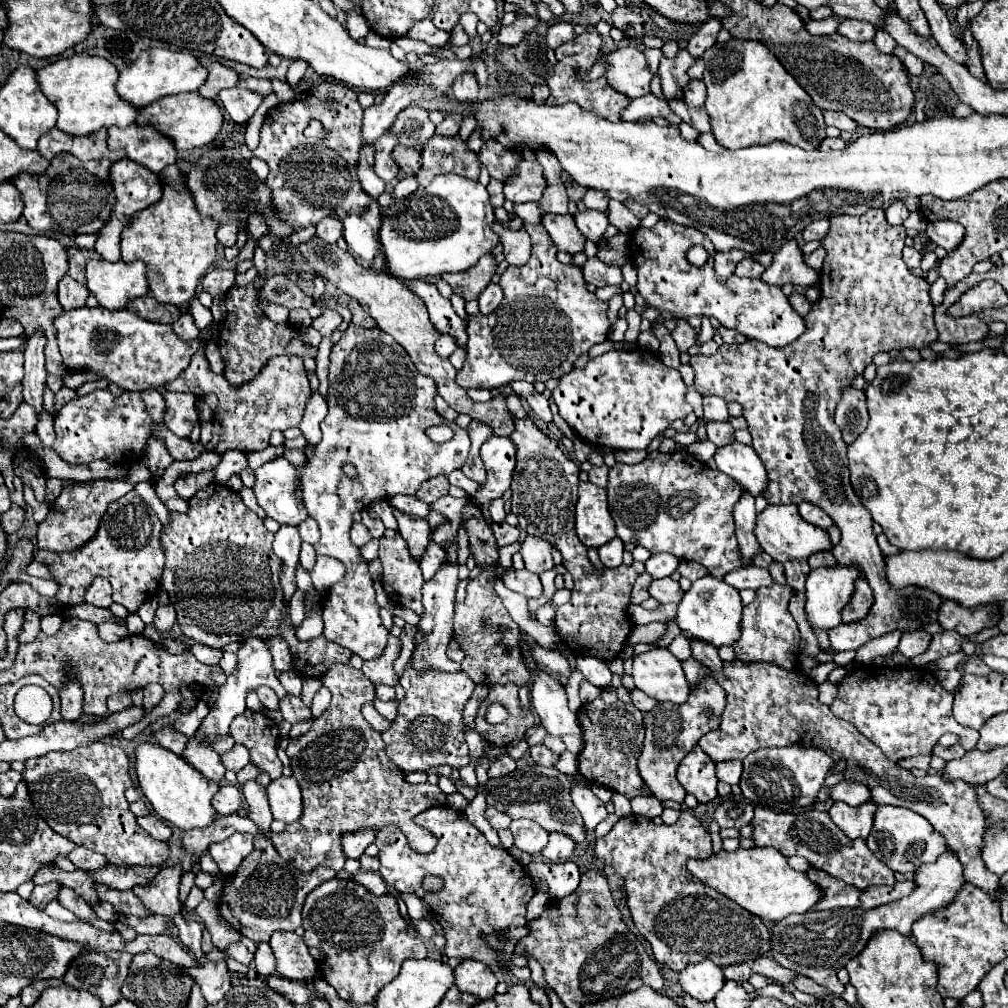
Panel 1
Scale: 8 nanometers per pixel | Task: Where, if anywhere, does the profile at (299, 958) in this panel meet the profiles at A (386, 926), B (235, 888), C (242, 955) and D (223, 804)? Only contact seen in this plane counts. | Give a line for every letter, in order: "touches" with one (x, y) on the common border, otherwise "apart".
A: touches (305, 942)
B: touches (280, 930)
C: apart
D: apart

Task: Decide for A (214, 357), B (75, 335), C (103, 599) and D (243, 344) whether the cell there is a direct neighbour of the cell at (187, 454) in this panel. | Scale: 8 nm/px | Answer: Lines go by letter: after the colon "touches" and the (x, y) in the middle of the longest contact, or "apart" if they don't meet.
A: touches (208, 362)
B: touches (186, 367)
C: apart
D: touches (260, 371)

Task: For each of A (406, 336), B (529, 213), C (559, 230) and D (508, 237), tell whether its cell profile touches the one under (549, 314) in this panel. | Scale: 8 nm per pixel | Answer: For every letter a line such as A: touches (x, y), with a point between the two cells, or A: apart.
A: touches (456, 379)
B: touches (532, 224)
C: touches (549, 236)
D: touches (531, 249)

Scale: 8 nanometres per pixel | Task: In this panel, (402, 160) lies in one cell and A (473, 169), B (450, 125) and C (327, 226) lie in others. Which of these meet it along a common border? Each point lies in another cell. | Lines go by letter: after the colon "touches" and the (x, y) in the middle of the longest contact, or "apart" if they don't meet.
A: touches (421, 163)
B: apart
C: apart

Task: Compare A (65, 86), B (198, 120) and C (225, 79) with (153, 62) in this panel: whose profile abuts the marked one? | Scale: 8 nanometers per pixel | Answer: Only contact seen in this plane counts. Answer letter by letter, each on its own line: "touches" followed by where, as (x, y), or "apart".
A: touches (121, 96)
B: touches (166, 95)
C: touches (205, 79)

